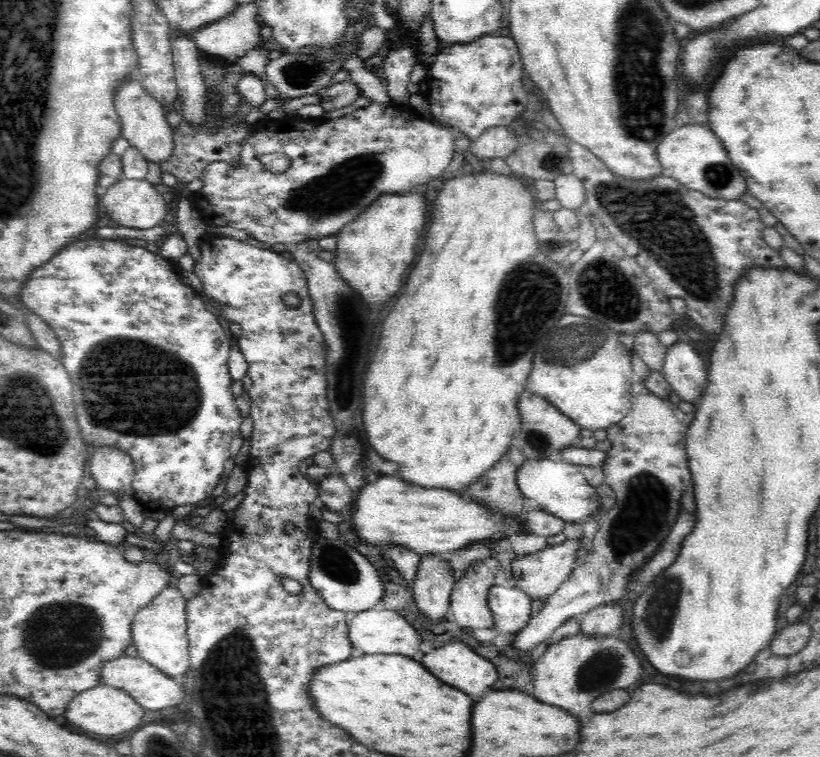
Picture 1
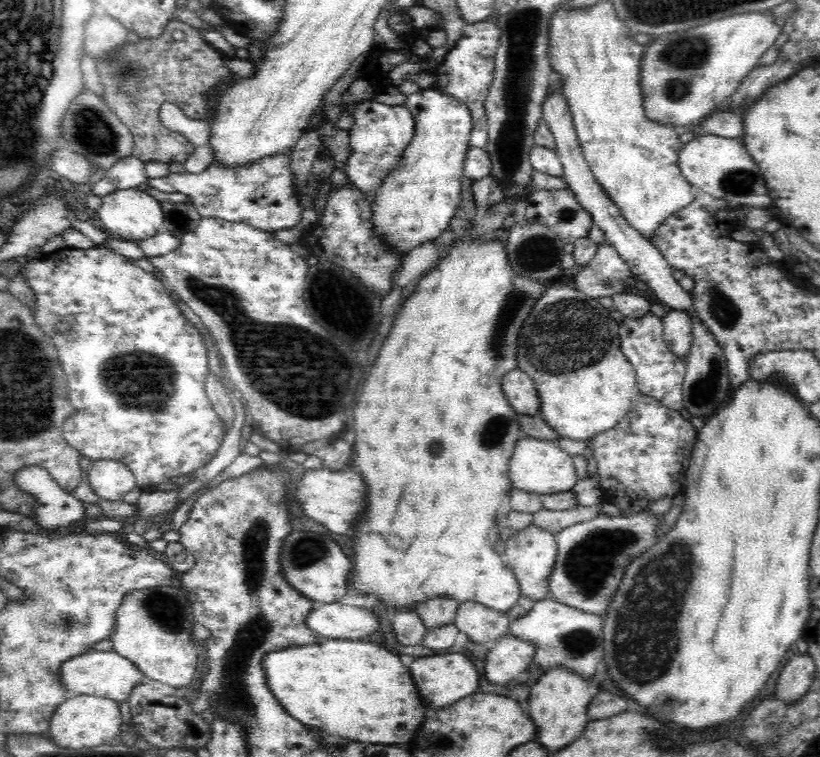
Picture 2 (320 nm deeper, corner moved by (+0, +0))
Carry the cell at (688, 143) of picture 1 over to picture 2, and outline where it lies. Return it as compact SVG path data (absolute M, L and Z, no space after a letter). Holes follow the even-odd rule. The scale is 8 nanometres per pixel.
M700 134L683 144L678 152L678 167L695 188L713 198L727 202L730 208L770 208L772 201L760 174L760 168L739 138L724 138L715 134Z

